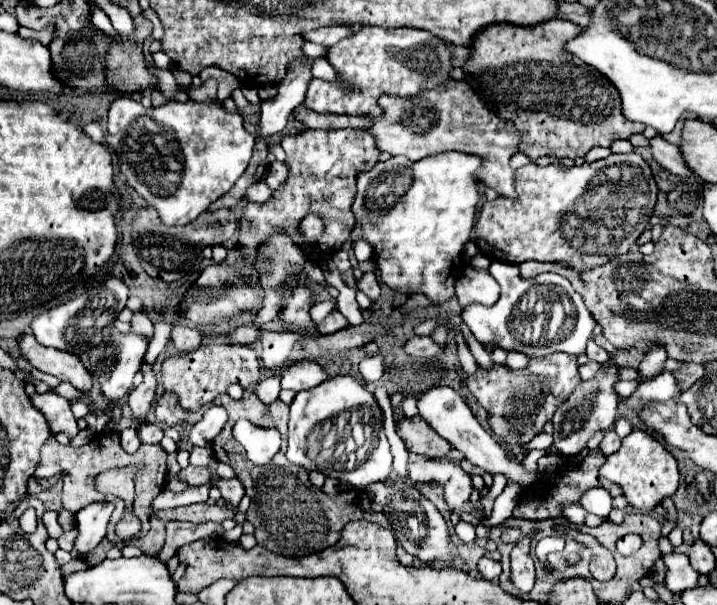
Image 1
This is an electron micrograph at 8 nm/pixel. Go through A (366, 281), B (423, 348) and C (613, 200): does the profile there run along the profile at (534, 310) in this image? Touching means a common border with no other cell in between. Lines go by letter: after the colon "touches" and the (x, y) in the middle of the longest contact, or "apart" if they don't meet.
A: apart
B: apart
C: touches (505, 262)

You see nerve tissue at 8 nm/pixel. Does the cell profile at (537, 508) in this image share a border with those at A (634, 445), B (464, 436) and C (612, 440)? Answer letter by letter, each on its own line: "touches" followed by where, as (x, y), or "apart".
A: touches (608, 479)
B: touches (535, 483)
C: touches (602, 452)

